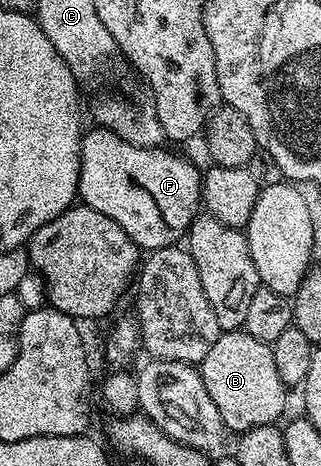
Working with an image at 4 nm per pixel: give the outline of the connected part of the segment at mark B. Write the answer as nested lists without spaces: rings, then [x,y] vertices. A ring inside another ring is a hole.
[[[244,330],[222,332],[212,342],[212,350],[204,354],[200,365],[204,390],[216,402],[220,418],[227,429],[234,434],[252,430],[256,426],[274,424],[286,408],[288,385],[282,381],[272,358],[270,345],[252,338]]]

